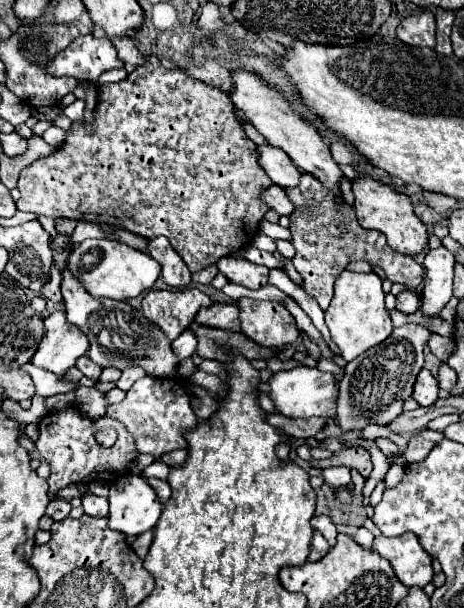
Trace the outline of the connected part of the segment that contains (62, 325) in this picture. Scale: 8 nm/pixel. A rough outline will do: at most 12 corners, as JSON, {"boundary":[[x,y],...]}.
{"boundary":[[57,311],[31,363],[63,377],[89,349],[87,335]]}

